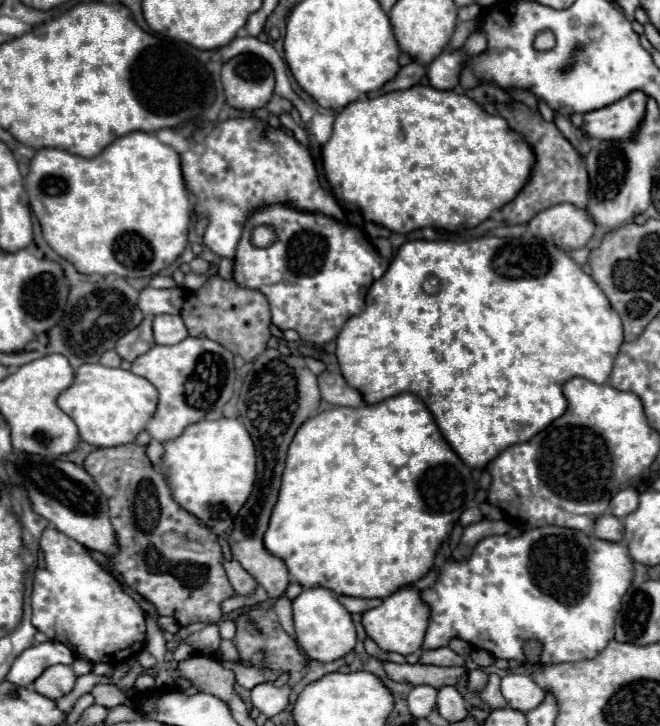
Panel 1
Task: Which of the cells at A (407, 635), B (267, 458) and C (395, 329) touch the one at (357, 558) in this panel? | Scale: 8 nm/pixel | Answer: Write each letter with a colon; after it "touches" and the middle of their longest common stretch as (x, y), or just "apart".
A: touches (396, 590)
B: touches (277, 498)
C: touches (433, 418)

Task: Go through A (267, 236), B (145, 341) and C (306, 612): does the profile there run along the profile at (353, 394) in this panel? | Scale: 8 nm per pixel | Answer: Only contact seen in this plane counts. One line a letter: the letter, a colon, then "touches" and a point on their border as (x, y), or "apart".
A: apart
B: apart
C: apart

